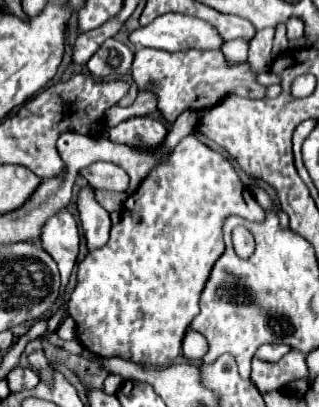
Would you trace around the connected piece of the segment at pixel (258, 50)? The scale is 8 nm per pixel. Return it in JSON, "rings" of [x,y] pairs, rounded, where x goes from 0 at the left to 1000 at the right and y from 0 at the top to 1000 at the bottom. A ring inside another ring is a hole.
{"rings":[[[834,69],[803,76],[796,96],[784,101],[784,130],[777,130],[777,155],[790,174],[821,179],[840,174],[853,160],[853,101],[859,101],[862,71]]]}

